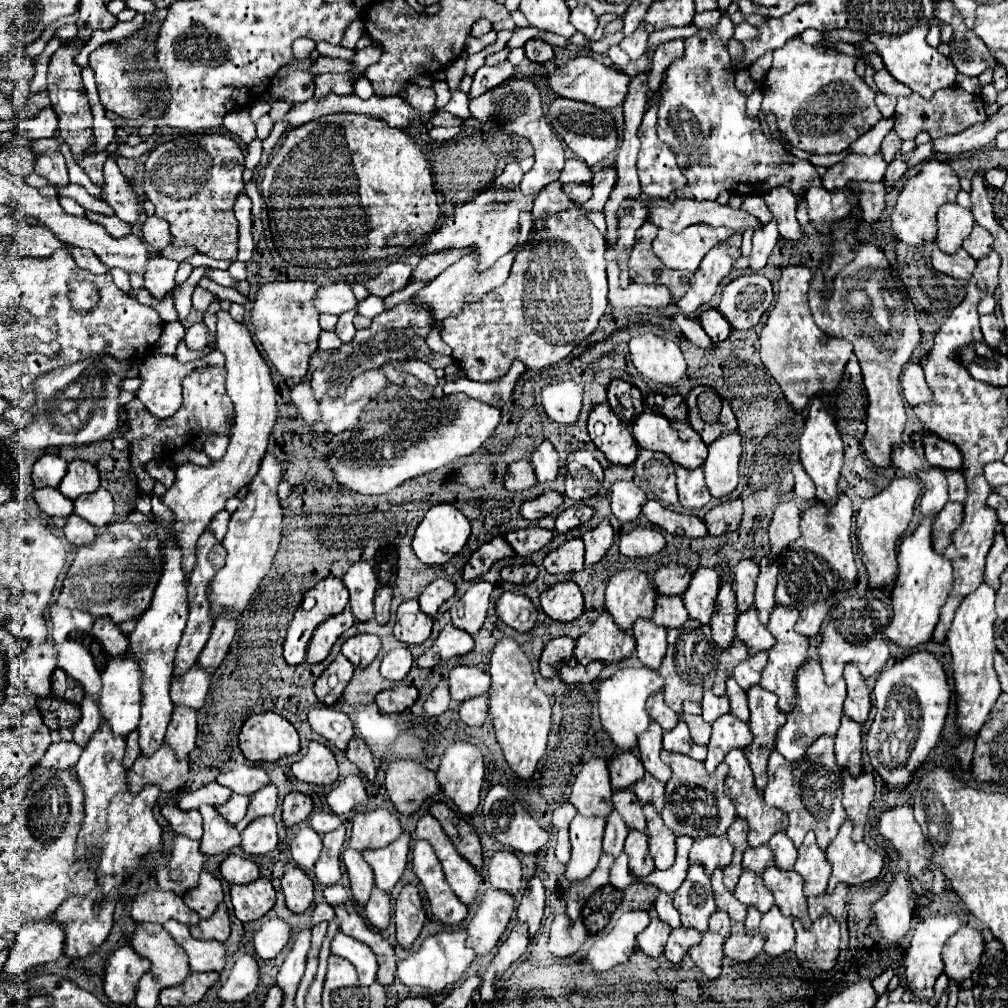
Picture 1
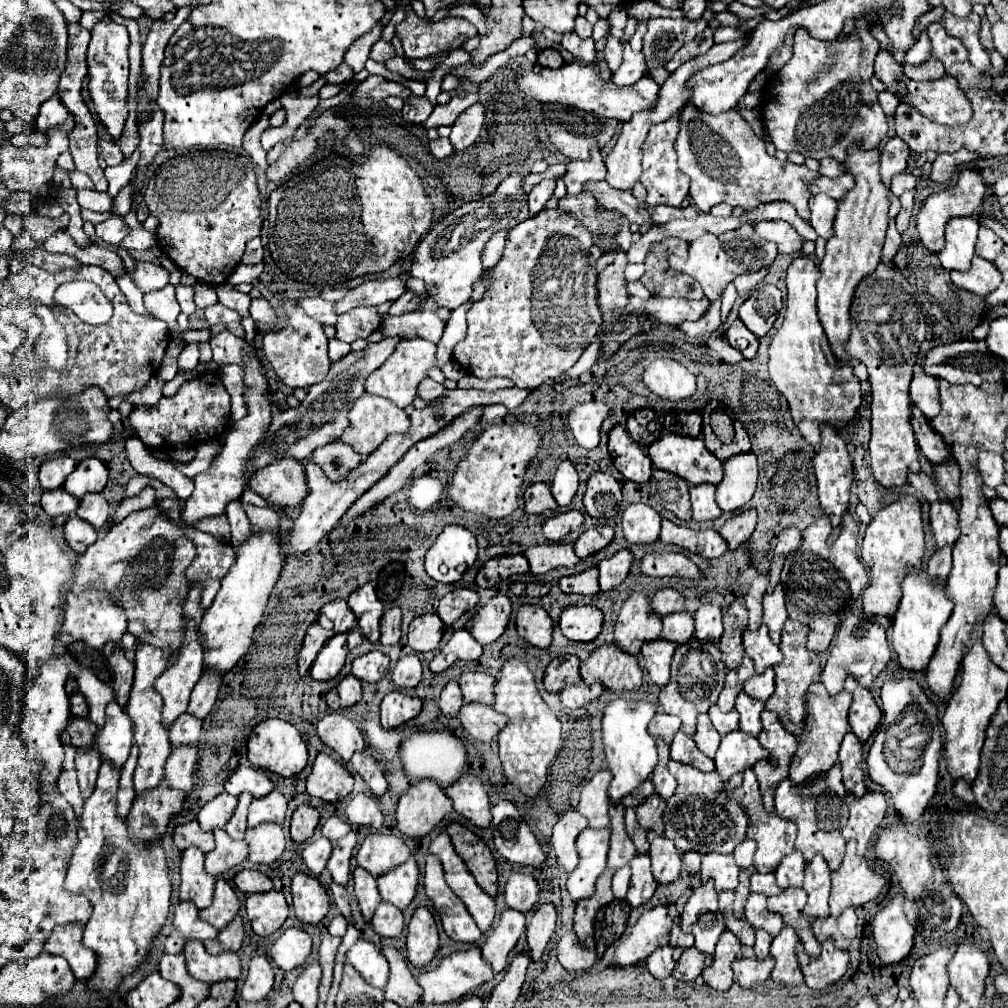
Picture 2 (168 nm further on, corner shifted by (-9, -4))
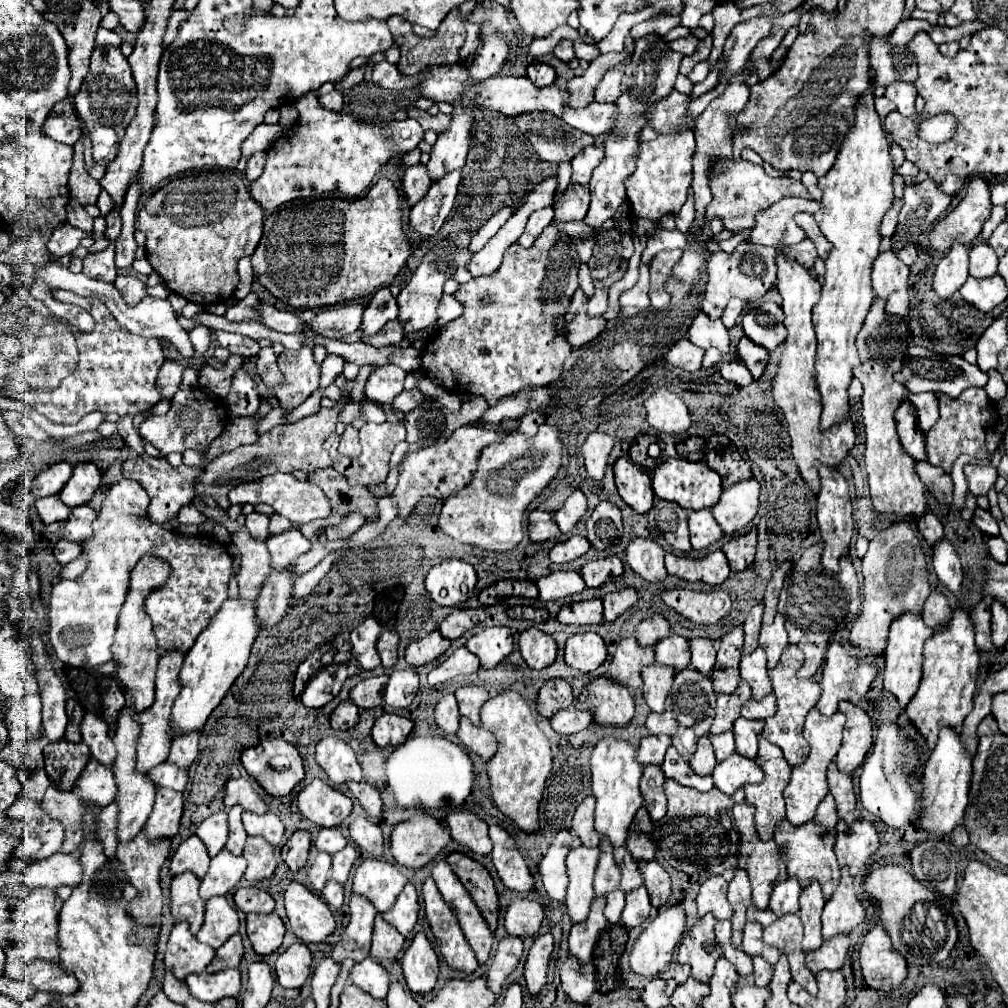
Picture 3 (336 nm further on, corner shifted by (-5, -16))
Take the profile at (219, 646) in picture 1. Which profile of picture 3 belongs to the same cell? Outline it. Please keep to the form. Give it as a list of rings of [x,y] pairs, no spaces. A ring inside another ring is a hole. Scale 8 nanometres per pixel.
[[[193,732],[191,736],[175,738],[171,744],[171,752],[169,752],[167,762],[173,762],[177,768],[187,770],[197,756],[197,740],[199,740],[199,732]]]

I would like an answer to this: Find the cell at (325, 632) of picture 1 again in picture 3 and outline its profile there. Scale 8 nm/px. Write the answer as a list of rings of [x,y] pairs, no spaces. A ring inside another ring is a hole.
[[[351,660],[351,664],[343,664],[343,668],[327,668],[327,672],[319,672],[311,684],[307,684],[301,702],[307,708],[323,708],[327,702],[331,702],[339,692],[343,682],[349,676],[359,674],[361,668]]]

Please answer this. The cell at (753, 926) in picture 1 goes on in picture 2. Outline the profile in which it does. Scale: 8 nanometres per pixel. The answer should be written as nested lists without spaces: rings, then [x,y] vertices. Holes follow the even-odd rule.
[[[757,929],[755,932],[755,956],[757,958],[765,958],[769,954],[769,944],[771,944],[771,936],[767,932],[763,932],[763,929]]]

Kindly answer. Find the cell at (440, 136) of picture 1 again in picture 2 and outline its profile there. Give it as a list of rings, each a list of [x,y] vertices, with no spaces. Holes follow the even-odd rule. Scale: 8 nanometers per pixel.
[[[437,138],[437,140],[429,142],[429,150],[435,158],[445,158],[453,152],[453,144],[449,138]]]

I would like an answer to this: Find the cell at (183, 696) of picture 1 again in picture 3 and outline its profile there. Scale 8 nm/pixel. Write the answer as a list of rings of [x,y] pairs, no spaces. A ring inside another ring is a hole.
[[[167,762],[159,764],[159,768],[153,768],[149,772],[149,778],[157,788],[171,788],[175,792],[183,792],[187,784],[187,772],[179,772],[179,768]]]

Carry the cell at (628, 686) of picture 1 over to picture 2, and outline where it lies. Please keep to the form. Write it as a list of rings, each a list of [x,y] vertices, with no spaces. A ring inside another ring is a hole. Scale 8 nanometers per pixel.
[[[615,698],[603,714],[603,748],[607,756],[607,768],[613,772],[613,780],[609,786],[609,796],[613,802],[619,802],[623,796],[633,792],[655,768],[657,764],[657,746],[655,738],[647,732],[647,724],[657,712],[657,704],[649,700],[627,702],[623,698]]]

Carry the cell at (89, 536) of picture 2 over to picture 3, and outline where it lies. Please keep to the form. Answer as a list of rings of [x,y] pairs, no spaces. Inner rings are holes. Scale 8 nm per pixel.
[[[59,540],[55,544],[55,550],[53,550],[55,558],[59,564],[69,564],[71,560],[75,560],[79,554],[81,554],[81,546],[79,542],[71,542],[71,540]]]

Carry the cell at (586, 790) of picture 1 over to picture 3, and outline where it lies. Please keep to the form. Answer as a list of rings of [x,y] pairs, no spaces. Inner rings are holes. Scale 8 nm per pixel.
[[[587,796],[575,816],[573,816],[573,826],[571,830],[579,836],[579,840],[583,842],[583,846],[597,846],[599,844],[599,834],[593,828],[593,808],[595,808],[595,798]]]

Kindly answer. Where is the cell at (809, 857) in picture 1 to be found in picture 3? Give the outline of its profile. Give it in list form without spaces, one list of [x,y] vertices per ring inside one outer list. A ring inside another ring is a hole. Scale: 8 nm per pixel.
[[[811,884],[801,892],[799,918],[805,928],[805,936],[803,936],[803,952],[805,954],[811,950],[817,950],[823,944],[823,938],[821,938],[823,906],[825,906],[825,898],[823,898],[819,884]]]

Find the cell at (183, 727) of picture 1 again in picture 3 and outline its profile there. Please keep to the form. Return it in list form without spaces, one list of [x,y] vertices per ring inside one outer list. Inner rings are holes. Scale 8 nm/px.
[[[161,788],[157,790],[155,806],[143,826],[143,832],[153,844],[165,838],[173,838],[179,830],[181,814],[183,814],[183,796],[179,792],[171,792],[169,788]]]

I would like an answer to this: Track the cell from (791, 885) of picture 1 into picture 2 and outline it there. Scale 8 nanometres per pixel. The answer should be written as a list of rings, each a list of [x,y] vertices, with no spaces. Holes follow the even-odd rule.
[[[785,888],[781,894],[769,896],[767,906],[773,912],[779,912],[783,916],[783,922],[795,928],[801,942],[805,944],[805,950],[811,956],[817,956],[821,952],[821,942],[815,938],[811,930],[811,920],[803,912],[805,900],[807,900],[807,892],[803,888]]]

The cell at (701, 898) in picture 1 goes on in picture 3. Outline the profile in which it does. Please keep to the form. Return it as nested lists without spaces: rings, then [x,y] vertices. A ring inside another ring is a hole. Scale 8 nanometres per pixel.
[[[703,916],[691,930],[683,934],[677,962],[691,966],[691,976],[699,982],[709,982],[715,962],[721,958],[721,948],[715,944],[713,916]]]

